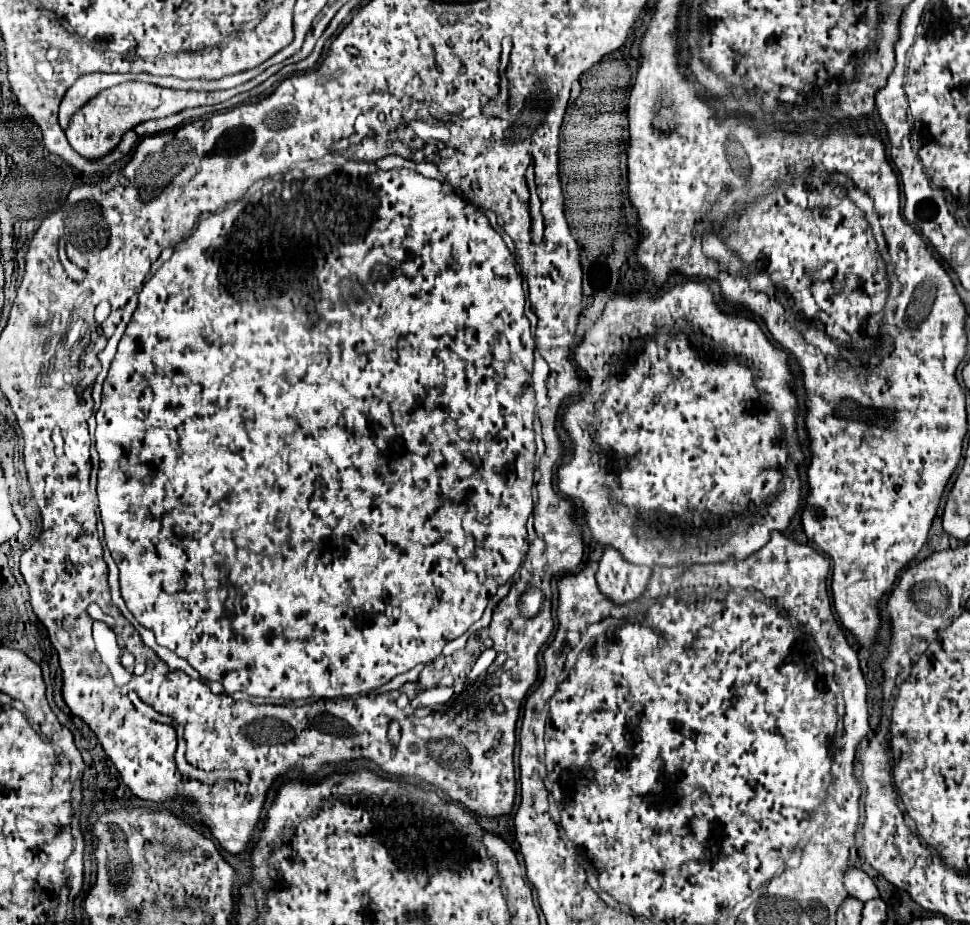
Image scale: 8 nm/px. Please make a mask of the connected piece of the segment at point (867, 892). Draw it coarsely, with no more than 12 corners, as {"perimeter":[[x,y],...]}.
{"perimeter":[[863,870],[843,876],[847,892],[867,902],[879,898],[877,886]]}

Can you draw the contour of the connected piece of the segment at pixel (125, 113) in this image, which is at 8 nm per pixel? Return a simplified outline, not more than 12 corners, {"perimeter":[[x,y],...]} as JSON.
{"perimeter":[[123,82],[69,120],[85,158],[111,152],[143,120],[215,104],[215,92],[179,94]]}

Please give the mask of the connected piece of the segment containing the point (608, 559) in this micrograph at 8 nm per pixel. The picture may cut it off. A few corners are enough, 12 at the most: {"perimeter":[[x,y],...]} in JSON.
{"perimeter":[[607,546],[597,584],[625,604],[643,594],[651,568],[631,564]]}

